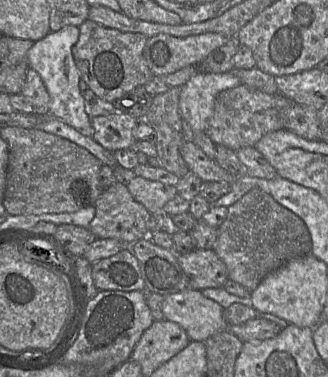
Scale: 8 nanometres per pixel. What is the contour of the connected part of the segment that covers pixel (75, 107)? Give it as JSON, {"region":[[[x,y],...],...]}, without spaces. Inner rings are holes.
{"region":[[[74,25],[48,33],[44,38],[35,41],[28,50],[28,64],[41,76],[48,91],[49,114],[75,128],[82,135],[93,137],[94,129],[86,112],[85,99],[79,89],[80,72],[73,57],[73,46],[79,35],[80,29]]]}

